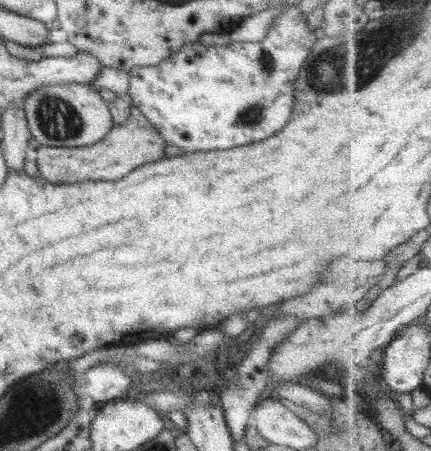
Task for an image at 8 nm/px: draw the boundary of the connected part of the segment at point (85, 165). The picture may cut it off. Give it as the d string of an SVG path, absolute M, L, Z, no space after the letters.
M134 106L130 107L128 118L124 124L113 124L102 140L90 146L80 148L64 148L39 145L36 150L35 165L39 177L52 184L74 184L88 180L117 181L126 176L134 167L152 162L164 157L163 148L166 146L156 129L146 120L145 116Z

